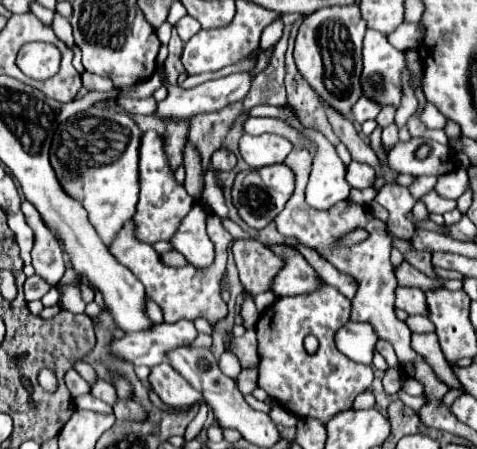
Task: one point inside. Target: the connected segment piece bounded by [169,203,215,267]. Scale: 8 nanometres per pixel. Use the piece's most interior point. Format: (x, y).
(191, 240)

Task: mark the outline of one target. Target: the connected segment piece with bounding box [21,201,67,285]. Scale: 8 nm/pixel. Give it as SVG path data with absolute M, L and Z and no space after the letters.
M23 201L21 209L29 227L35 233L31 265L35 267L35 273L39 277L43 277L51 285L57 285L67 269L65 259L61 255L61 245L57 243L57 239L53 239L53 235L49 235L49 231L45 231L45 227L41 227L41 215L37 215L37 209L29 201Z

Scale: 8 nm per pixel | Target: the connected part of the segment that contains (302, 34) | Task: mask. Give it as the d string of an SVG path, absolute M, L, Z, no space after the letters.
M325 7L307 15L299 27L295 39L295 63L311 89L325 99L331 107L337 107L343 115L349 115L349 107L361 97L361 45L365 35L365 21L359 7Z

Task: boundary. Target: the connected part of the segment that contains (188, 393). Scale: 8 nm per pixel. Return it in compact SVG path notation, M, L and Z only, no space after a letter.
M161 363L161 367L153 367L149 375L149 383L161 401L169 407L185 407L195 403L205 403L203 395L195 391L169 363Z

